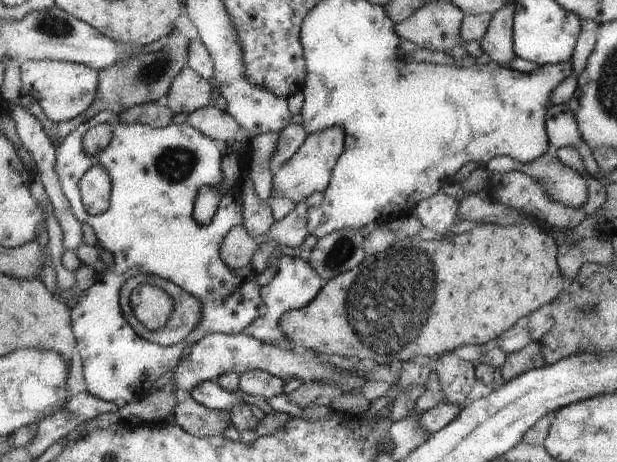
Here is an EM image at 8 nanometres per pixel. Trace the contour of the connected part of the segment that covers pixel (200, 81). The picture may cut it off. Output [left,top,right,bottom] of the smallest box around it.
[163,67,215,114]

